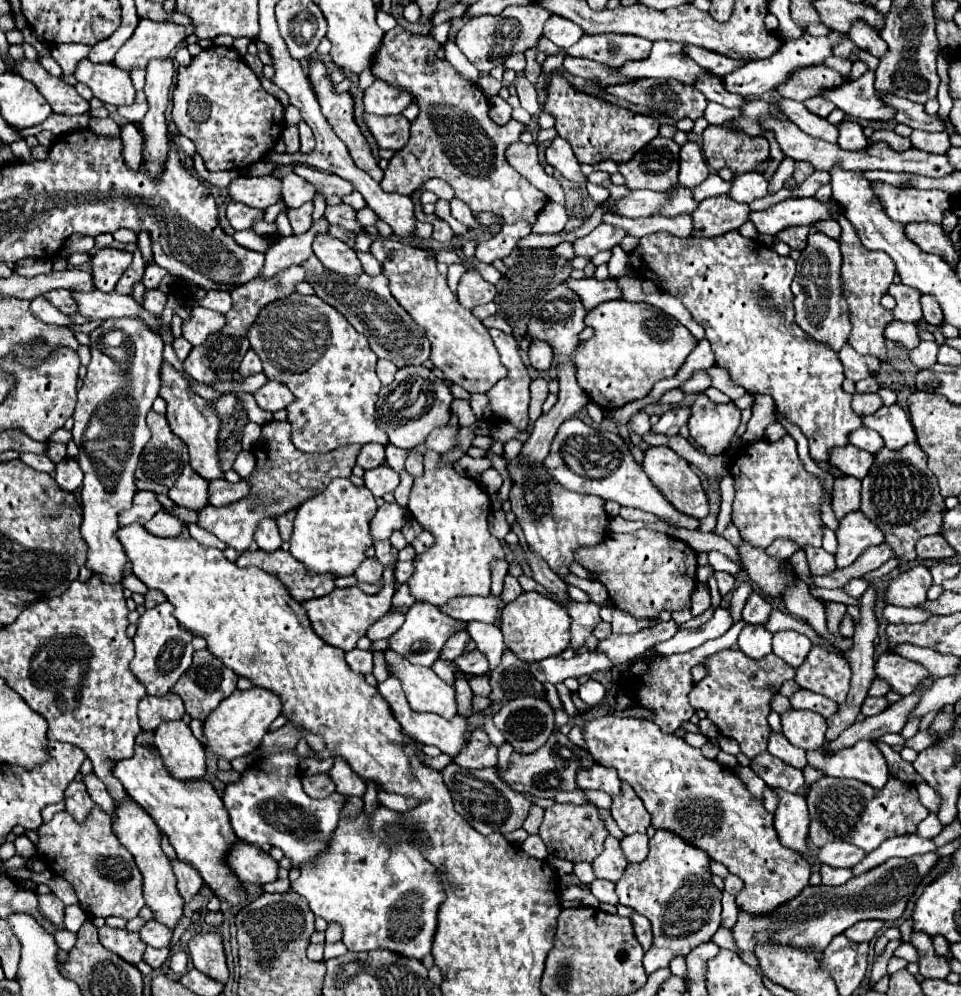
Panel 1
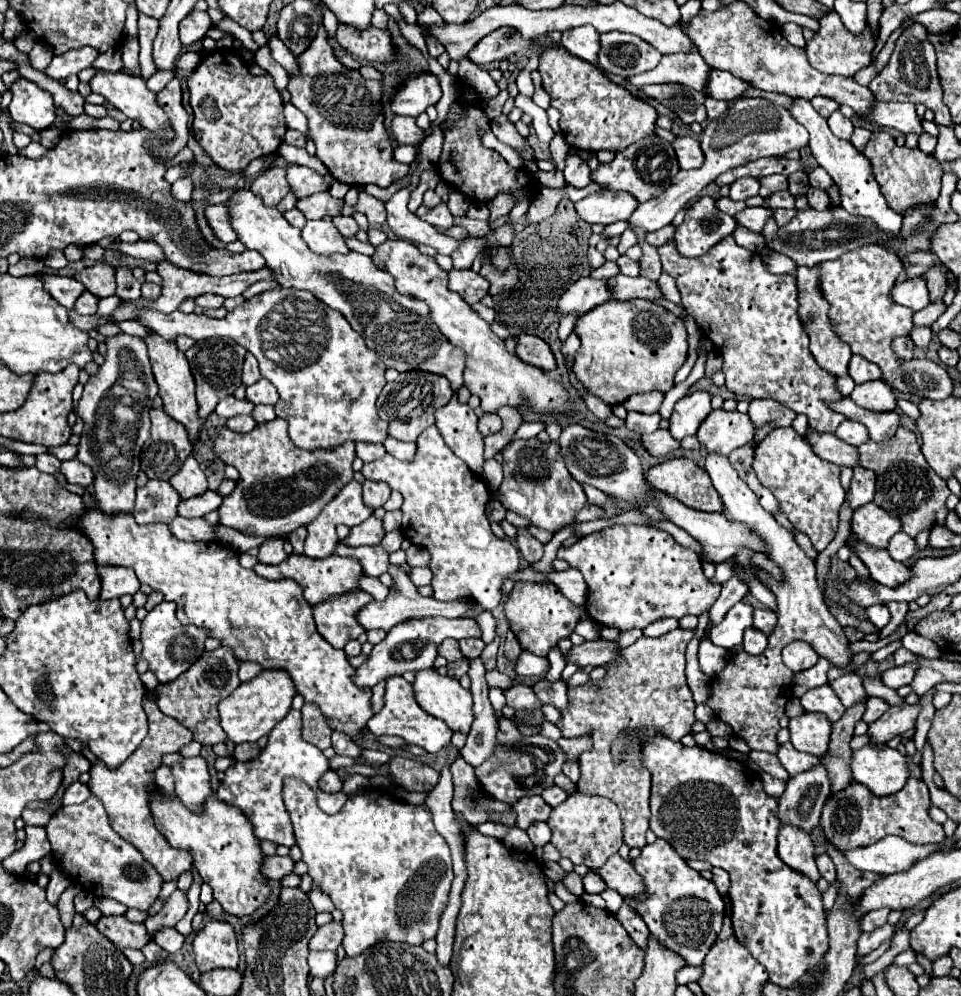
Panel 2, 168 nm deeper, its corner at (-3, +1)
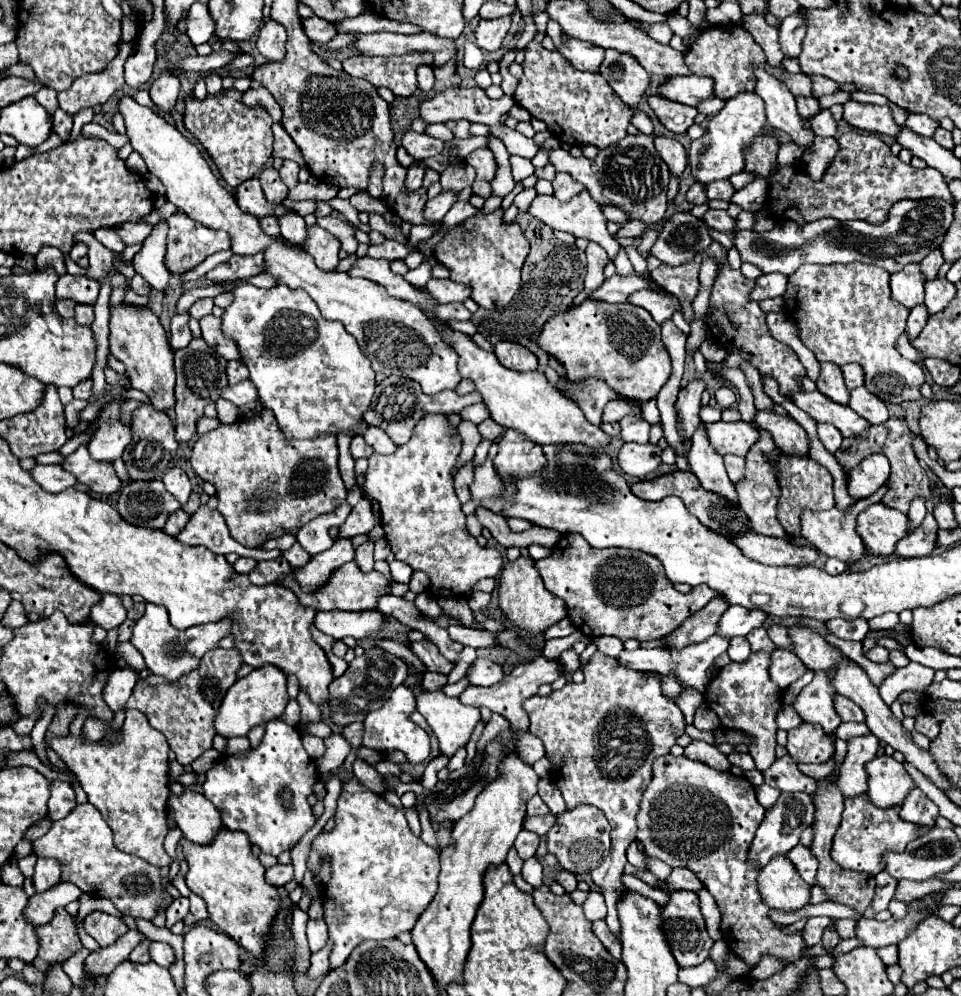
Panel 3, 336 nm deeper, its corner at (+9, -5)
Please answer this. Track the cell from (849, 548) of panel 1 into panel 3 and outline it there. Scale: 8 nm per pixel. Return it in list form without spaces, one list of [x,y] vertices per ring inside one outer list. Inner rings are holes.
[[[872,504],[858,514],[856,532],[874,556],[890,556],[894,544],[908,534],[908,518],[884,504]]]

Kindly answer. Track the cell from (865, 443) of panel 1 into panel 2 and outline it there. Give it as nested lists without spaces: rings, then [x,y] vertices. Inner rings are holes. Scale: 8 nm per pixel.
[[[844,420],[836,432],[834,432],[836,438],[844,440],[846,444],[852,444],[852,446],[860,446],[864,444],[868,438],[868,432],[864,430],[864,426],[860,426],[860,422],[852,422],[852,420]]]

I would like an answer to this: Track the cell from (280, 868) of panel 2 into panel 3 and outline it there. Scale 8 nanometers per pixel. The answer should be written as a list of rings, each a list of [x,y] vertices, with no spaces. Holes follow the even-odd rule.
[[[276,864],[276,866],[272,866],[272,868],[266,870],[266,880],[268,880],[268,884],[272,884],[272,886],[284,886],[286,882],[292,880],[292,876],[294,876],[294,870],[292,870],[290,864],[288,864],[288,866]]]

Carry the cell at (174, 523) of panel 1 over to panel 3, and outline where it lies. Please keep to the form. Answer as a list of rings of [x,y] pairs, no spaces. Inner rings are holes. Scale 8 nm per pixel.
[[[200,506],[194,516],[188,520],[186,528],[176,536],[178,542],[186,546],[206,546],[210,552],[216,554],[228,554],[236,552],[240,556],[248,556],[254,560],[268,560],[268,558],[280,558],[280,550],[248,550],[236,540],[232,540],[228,526],[224,518],[218,514],[218,510],[210,510],[206,506]]]

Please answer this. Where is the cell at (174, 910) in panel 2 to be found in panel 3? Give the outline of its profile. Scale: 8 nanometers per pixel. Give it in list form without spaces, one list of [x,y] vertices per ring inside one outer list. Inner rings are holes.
[[[128,930],[120,940],[116,940],[116,944],[108,948],[100,948],[98,952],[92,952],[86,958],[88,970],[92,972],[92,976],[110,974],[120,962],[128,960],[128,954],[136,944],[140,944],[140,940],[144,940],[144,934],[140,930]]]

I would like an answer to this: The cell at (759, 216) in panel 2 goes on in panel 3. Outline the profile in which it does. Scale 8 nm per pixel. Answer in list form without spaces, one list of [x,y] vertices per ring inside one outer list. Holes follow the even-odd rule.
[[[708,210],[708,214],[704,214],[704,220],[714,230],[720,230],[720,232],[726,232],[726,234],[736,232],[736,218],[728,216],[726,210]]]

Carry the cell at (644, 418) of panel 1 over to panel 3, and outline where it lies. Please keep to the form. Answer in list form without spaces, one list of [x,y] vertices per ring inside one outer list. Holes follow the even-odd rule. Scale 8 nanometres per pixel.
[[[622,418],[620,420],[620,438],[624,442],[648,442],[648,432],[650,432],[650,424],[646,420],[638,420],[638,418]]]

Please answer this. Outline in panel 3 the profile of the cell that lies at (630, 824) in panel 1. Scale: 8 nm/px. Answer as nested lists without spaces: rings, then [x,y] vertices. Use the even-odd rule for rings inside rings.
[[[594,652],[594,656],[588,660],[588,664],[584,666],[582,672],[584,672],[582,684],[570,682],[564,688],[554,690],[544,698],[532,696],[524,702],[524,710],[530,716],[530,732],[544,742],[546,756],[552,760],[550,776],[556,782],[556,786],[560,788],[560,792],[566,800],[566,808],[574,808],[578,804],[598,806],[606,814],[606,818],[612,826],[610,856],[598,868],[594,868],[590,874],[592,874],[592,880],[598,886],[602,886],[602,894],[604,894],[606,906],[608,906],[606,922],[612,932],[620,934],[616,902],[618,902],[620,892],[624,892],[624,888],[626,888],[622,884],[620,876],[622,876],[624,864],[626,864],[626,850],[636,840],[638,804],[640,804],[644,788],[650,782],[652,762],[658,756],[664,756],[670,752],[670,748],[676,744],[676,738],[680,734],[684,734],[686,722],[684,722],[684,714],[680,712],[680,708],[668,696],[664,696],[660,678],[656,674],[644,674],[644,672],[624,668],[622,664],[616,664],[616,658],[610,658],[602,652]]]

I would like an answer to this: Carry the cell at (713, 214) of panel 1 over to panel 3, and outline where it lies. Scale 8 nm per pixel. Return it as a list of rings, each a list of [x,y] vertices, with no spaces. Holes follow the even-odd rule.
[[[676,212],[666,220],[650,254],[668,266],[680,266],[694,260],[710,244],[710,228],[702,218],[692,216],[692,212]]]

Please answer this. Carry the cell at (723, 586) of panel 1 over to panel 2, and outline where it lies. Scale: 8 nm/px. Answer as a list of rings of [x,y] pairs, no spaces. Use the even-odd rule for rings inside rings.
[[[730,578],[722,584],[722,592],[720,592],[720,598],[712,604],[712,608],[708,610],[708,616],[710,616],[710,624],[716,626],[722,622],[722,618],[726,616],[726,612],[736,604],[740,602],[748,592],[748,586],[738,580],[738,578]]]

